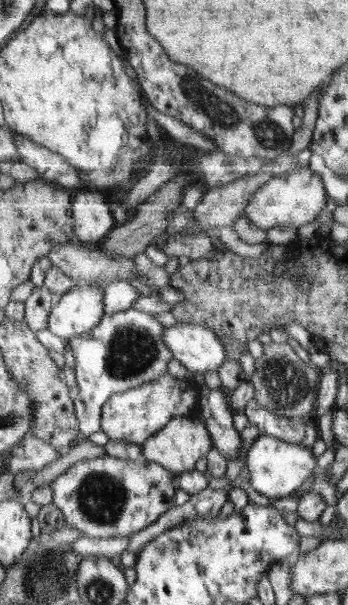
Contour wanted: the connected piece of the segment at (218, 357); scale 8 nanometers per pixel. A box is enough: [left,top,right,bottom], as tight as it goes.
[165,322,229,374]

